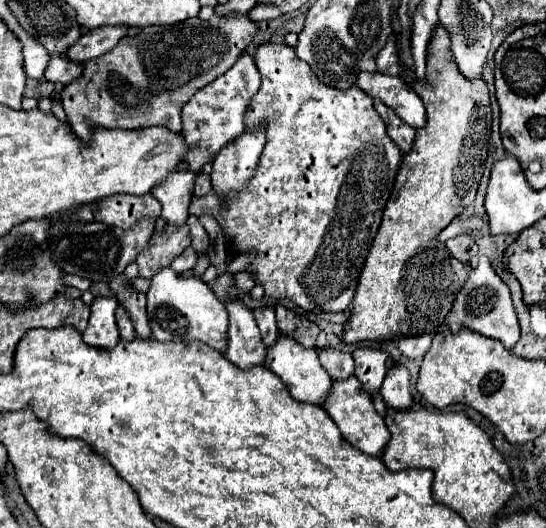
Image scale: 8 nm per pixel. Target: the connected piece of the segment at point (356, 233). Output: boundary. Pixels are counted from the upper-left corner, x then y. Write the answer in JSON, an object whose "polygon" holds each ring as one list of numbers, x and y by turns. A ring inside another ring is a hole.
{"polygon":[[280,42,260,44,256,48,254,62,256,62,256,66,260,70,262,86,256,92,256,96,252,96,252,100,250,100,250,104,248,104,248,108,244,112,244,124,246,124,248,130,256,130,256,128,264,126,264,130,266,130,266,146,264,146,264,152,260,156,256,174,250,180,250,186,246,186,240,194,236,194,236,198,232,198,228,208,220,214,222,218,216,218,216,220,220,222,222,230,226,232,226,240,228,240,226,244,232,250,236,250,236,252,256,250,258,252,258,258,248,266,248,272,256,274,258,282,264,286,264,294,266,296,290,298,296,306,300,306,302,310,308,310,308,312,342,312,342,310,348,310,348,306,350,306,350,302,354,298,354,292,356,292,356,286,358,286,358,278,360,278,362,266,366,262,368,250,370,250,372,240,374,240,374,236,378,232,384,206,386,206,388,196,392,192,402,152,392,142,392,138,386,134,386,126,384,126,382,118,378,116,378,112,374,110,372,98,366,92,360,92,360,88,356,88,356,84,352,88,346,88,346,90,336,90,332,86,322,84,318,80,318,76,312,72,312,68,304,60,300,60,296,56,294,48,288,46,288,44,280,44]]}

